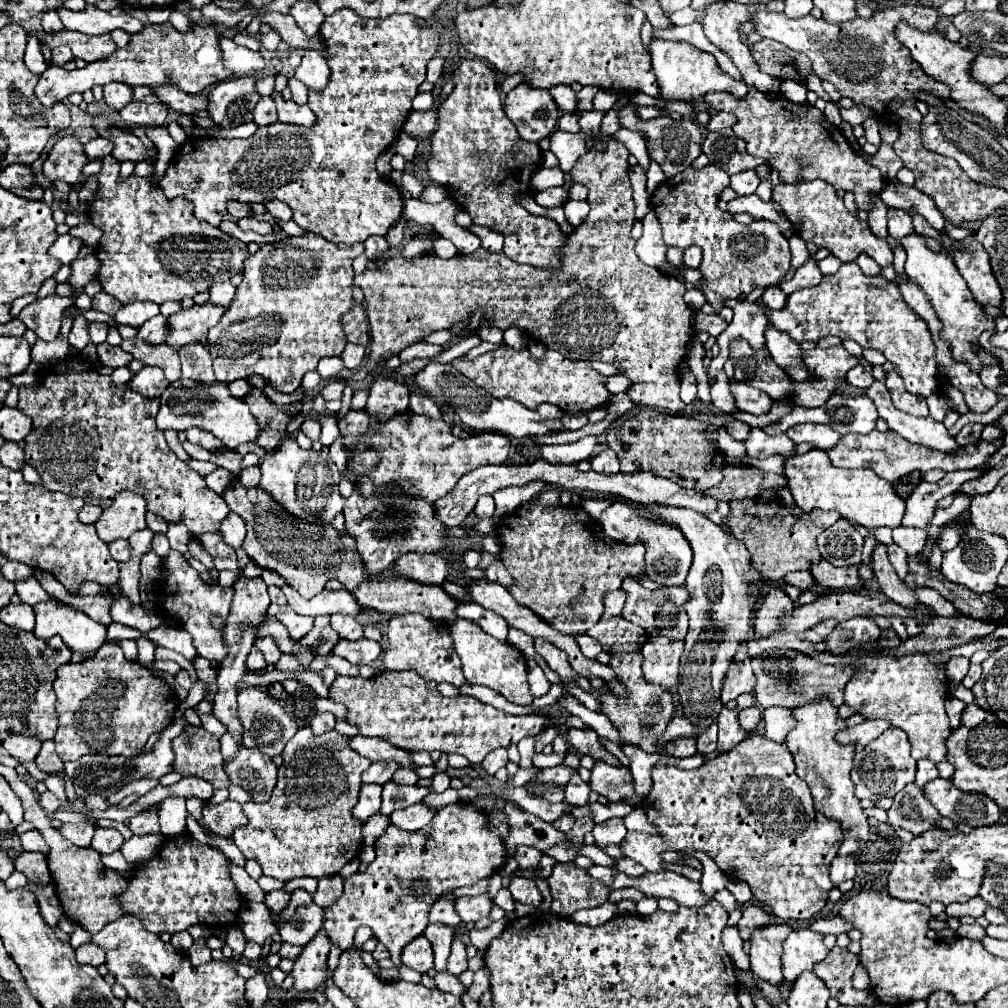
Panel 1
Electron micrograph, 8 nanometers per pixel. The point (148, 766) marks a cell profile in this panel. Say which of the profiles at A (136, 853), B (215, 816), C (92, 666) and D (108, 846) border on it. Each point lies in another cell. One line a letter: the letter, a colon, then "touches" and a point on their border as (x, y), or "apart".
A: apart
B: apart
C: touches (105, 755)
D: apart

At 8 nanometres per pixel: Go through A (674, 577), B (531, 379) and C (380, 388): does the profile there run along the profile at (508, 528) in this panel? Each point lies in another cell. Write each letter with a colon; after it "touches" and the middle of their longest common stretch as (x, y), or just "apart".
A: touches (625, 542)
B: apart
C: apart

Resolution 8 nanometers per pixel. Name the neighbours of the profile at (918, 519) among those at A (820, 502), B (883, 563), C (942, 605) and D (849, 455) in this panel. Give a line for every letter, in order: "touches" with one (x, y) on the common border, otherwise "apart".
A: touches (904, 512)
B: apart
C: apart
D: touches (965, 469)

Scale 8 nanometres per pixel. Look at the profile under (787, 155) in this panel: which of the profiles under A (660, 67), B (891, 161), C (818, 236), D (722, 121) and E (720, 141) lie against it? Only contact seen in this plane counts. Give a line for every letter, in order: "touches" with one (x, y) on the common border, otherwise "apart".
A: touches (727, 92)
B: touches (876, 168)
C: touches (810, 180)
D: touches (728, 112)
E: touches (746, 146)

